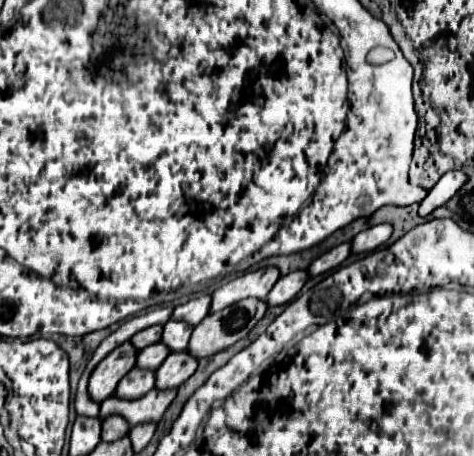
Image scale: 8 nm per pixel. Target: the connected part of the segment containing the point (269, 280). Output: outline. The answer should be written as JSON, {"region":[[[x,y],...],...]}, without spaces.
{"region":[[[263,267],[263,269],[247,271],[247,273],[239,275],[239,277],[235,277],[233,281],[221,285],[213,293],[211,313],[225,309],[231,303],[237,303],[239,299],[247,299],[247,297],[265,299],[279,277],[281,277],[281,271],[277,267]]]}

